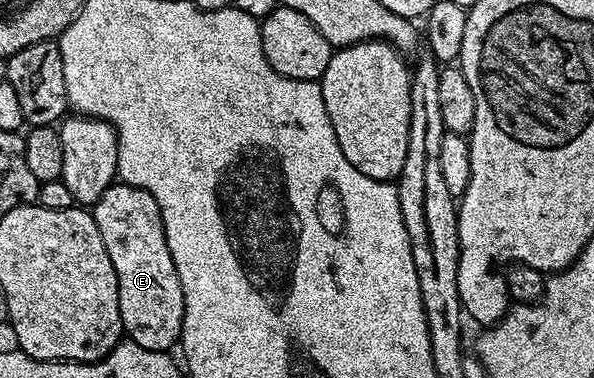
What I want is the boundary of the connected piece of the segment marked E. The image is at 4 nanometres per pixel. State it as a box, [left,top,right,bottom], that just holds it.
[91,181,184,351]

